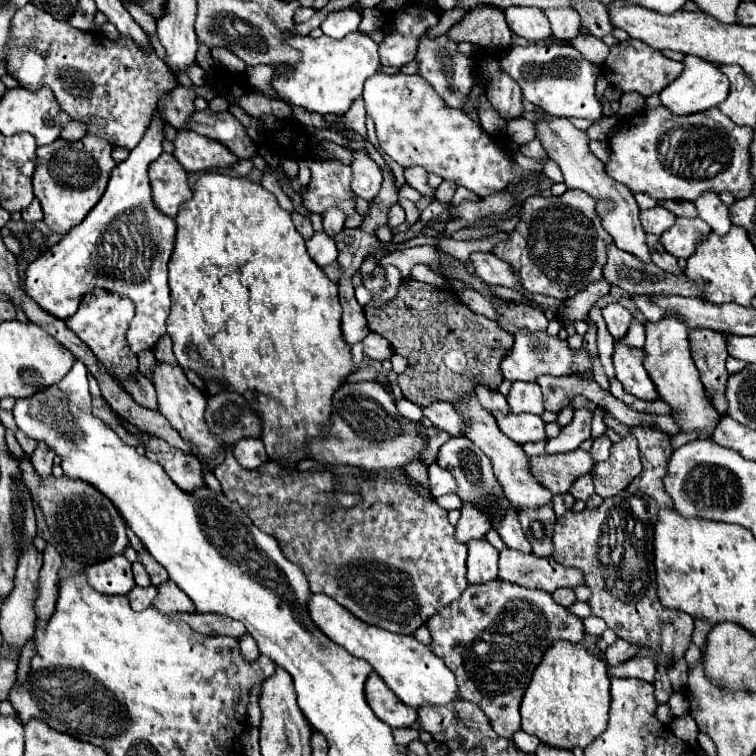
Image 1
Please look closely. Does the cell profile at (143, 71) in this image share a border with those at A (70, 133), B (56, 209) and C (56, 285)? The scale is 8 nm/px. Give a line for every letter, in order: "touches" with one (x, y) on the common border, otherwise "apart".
A: touches (82, 123)
B: touches (101, 137)
C: touches (145, 131)

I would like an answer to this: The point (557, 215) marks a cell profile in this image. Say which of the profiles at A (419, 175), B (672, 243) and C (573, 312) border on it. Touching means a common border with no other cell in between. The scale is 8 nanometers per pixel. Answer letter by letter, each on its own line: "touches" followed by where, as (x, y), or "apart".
A: apart
B: apart
C: touches (582, 290)

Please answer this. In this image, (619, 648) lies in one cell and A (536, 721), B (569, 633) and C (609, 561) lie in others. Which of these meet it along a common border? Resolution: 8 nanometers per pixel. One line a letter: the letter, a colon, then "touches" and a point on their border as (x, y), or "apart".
A: touches (602, 660)
B: apart
C: touches (629, 642)

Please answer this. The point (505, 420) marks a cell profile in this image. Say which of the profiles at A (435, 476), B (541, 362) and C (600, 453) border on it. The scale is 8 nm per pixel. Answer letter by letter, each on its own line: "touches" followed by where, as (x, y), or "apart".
A: apart
B: apart
C: apart

